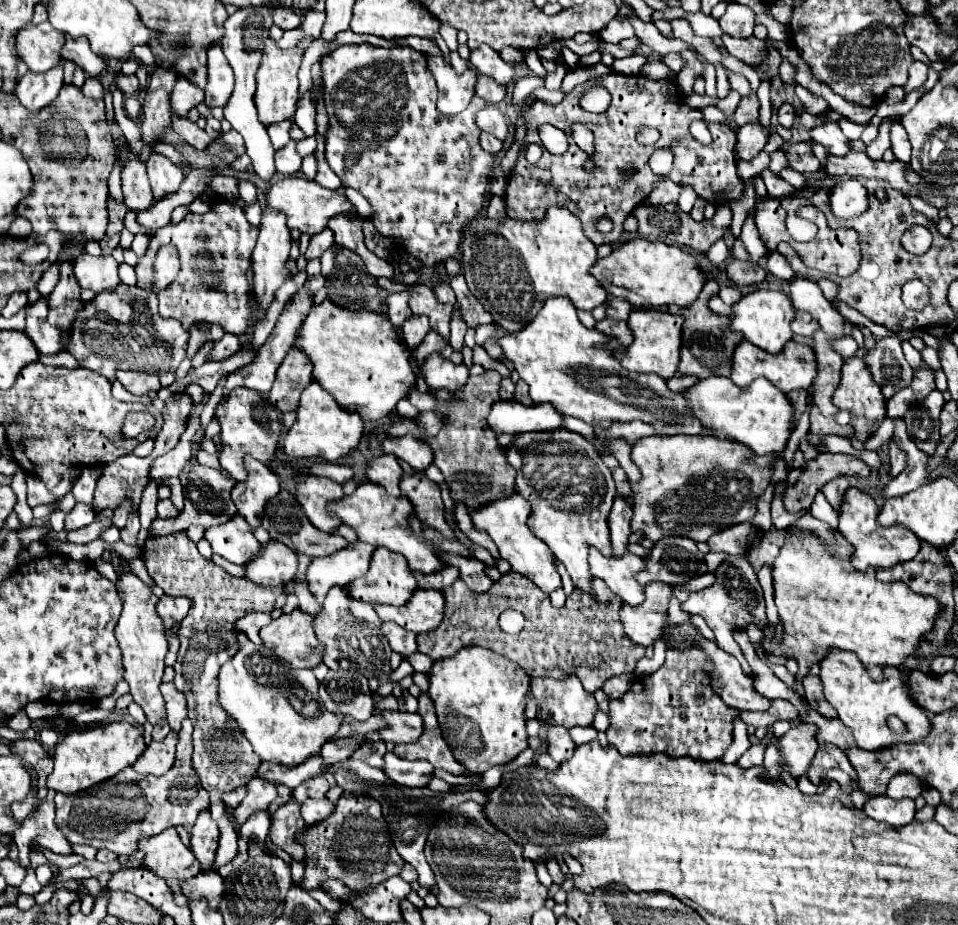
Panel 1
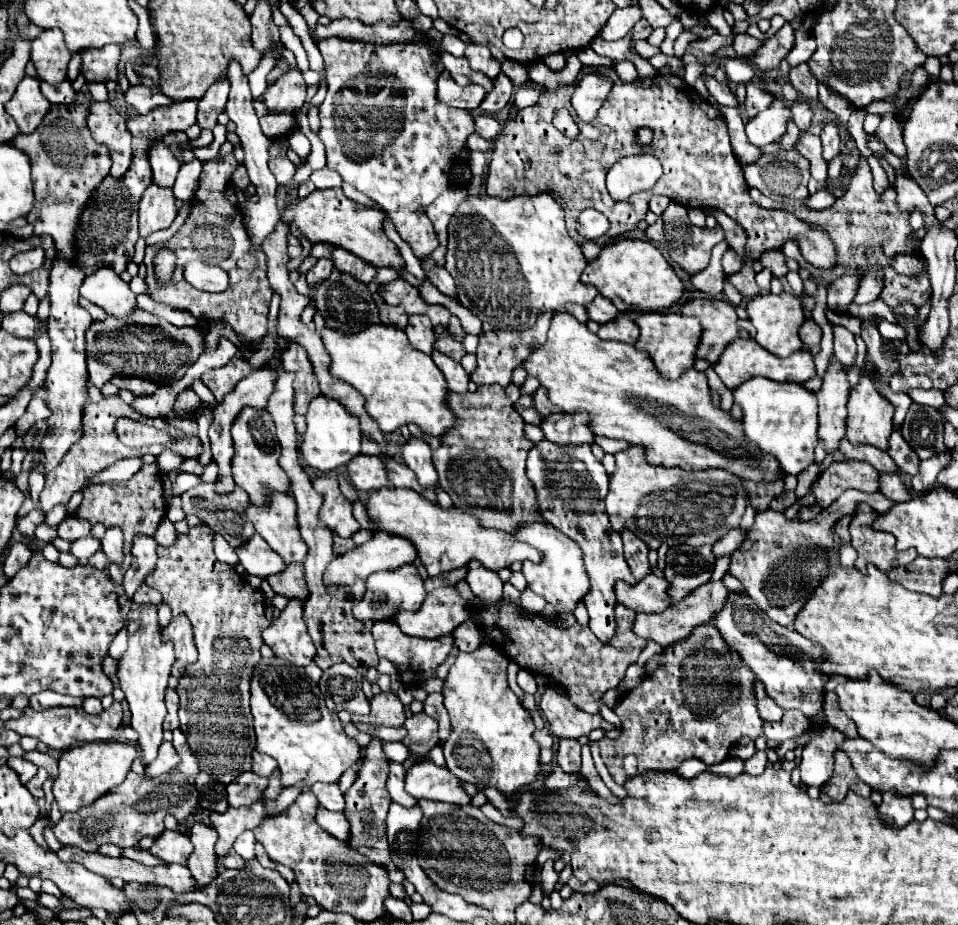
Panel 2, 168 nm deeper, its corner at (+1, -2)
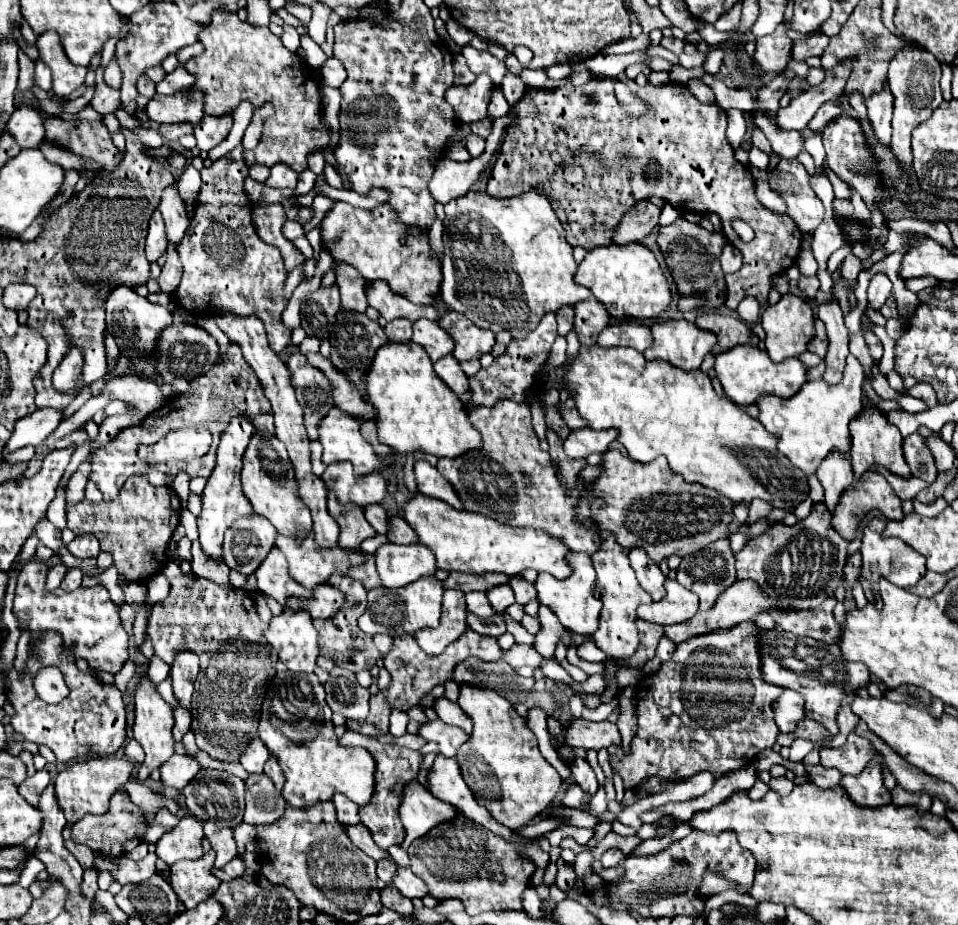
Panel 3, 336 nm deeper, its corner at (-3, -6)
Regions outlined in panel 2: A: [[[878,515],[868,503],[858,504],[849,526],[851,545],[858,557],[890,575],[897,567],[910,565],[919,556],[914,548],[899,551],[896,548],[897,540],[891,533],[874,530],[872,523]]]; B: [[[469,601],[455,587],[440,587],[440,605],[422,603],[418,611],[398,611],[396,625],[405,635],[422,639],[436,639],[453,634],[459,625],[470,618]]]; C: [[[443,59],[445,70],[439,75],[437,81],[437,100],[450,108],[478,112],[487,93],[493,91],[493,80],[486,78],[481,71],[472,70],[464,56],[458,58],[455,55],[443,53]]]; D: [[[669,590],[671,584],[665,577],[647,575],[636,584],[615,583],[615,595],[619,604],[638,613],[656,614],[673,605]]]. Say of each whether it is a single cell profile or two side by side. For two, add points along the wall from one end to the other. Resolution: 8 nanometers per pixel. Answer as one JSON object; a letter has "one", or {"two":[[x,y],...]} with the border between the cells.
{"A":"one","B":"one","C":{"two":[[445,70],[460,85],[471,82],[479,84],[486,94]]},"D":"one"}

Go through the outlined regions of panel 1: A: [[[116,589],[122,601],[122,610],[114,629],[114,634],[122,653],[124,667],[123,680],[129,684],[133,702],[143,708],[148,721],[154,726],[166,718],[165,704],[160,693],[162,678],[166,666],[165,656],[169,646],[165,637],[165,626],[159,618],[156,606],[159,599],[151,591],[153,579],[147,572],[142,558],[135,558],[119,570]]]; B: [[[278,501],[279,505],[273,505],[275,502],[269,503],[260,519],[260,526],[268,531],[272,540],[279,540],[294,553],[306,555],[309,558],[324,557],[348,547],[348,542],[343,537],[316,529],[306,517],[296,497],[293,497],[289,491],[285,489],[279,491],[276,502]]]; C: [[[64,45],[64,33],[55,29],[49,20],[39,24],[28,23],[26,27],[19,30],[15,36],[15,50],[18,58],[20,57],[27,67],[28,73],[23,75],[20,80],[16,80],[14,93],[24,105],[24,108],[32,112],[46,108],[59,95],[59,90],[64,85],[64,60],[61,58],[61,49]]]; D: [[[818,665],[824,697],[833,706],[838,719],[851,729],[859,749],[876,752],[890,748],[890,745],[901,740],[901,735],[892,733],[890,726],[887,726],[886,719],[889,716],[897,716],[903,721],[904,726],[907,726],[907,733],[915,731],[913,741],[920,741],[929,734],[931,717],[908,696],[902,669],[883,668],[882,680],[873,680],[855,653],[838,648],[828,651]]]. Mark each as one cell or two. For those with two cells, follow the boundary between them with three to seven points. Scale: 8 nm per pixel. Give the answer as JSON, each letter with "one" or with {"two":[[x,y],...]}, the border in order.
{"A":{"two":[[126,565],[138,576],[150,586]]},"B":"one","C":{"two":[[61,60],[45,71],[29,70]]},"D":"one"}

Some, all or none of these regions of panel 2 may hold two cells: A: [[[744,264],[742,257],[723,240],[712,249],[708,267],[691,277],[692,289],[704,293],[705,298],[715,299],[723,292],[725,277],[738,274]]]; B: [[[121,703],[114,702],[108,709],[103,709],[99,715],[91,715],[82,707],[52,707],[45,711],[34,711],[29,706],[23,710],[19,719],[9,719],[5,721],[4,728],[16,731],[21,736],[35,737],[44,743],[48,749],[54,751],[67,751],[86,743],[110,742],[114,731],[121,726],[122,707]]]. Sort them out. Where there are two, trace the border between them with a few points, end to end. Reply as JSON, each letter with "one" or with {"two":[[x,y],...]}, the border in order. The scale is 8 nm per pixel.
{"A":{"two":[[729,247],[719,261],[721,270],[727,276]]},"B":"one"}

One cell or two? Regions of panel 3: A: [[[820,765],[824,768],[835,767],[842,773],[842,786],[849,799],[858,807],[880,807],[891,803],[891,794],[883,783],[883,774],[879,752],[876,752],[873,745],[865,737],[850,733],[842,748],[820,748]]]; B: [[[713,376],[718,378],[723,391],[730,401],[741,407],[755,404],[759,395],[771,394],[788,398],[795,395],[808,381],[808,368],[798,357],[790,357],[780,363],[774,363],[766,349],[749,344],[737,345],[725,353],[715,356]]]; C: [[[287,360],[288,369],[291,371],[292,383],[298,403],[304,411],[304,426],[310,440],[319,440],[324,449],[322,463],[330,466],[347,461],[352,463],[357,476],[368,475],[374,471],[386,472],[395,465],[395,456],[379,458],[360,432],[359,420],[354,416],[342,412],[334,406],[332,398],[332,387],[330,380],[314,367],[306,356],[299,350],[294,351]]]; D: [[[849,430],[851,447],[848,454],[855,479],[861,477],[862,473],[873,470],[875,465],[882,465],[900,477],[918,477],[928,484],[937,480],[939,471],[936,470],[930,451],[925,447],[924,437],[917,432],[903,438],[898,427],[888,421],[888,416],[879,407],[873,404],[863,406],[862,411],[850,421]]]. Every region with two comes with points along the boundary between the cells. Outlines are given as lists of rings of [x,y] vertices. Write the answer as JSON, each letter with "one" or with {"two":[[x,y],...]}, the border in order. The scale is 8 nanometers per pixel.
{"A":{"two":[[877,759],[871,759],[857,774],[842,775]]},"B":"one","C":{"two":[[333,406],[318,422],[317,439]]},"D":{"two":[[903,438],[901,444],[903,459],[911,475]]}}

